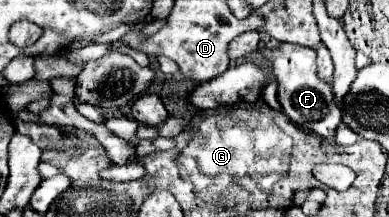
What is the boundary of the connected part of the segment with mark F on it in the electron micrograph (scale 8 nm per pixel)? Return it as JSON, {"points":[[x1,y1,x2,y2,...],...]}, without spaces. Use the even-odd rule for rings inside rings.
{"points":[[280,43,276,49,260,45,260,51,264,53,264,59,272,65,272,73,278,81,278,101,288,119,292,123,298,123,304,131,316,133,318,137,324,139,334,137,334,131,342,121,342,113,340,107,336,105,332,87,328,83,322,83,322,79,318,79,316,51,310,47,290,43]]}

